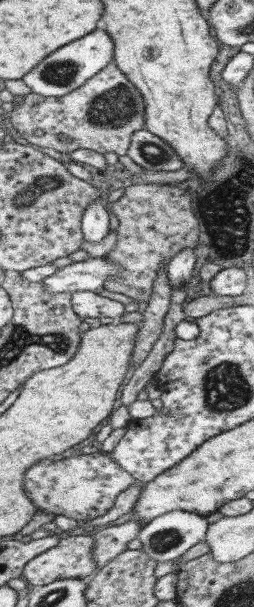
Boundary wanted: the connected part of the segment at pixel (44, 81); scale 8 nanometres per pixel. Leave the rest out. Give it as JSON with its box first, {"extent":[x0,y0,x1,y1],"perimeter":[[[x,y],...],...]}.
{"extent":[21,28,114,99],"perimeter":[[[98,28],[90,34],[74,40],[72,44],[52,52],[46,60],[42,60],[32,72],[29,72],[21,80],[28,85],[32,93],[58,99],[78,90],[86,84],[86,80],[94,78],[97,72],[100,72],[107,64],[112,63],[113,52],[114,43],[110,35],[104,28]]]}

